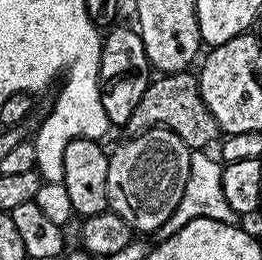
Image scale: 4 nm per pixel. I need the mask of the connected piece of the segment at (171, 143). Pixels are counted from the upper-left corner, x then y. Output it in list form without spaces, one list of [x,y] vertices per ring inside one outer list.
[[[155,126],[125,139],[108,155],[108,205],[137,235],[152,236],[166,224],[166,220],[170,220],[182,196],[188,193],[186,180],[190,180],[193,151],[188,149],[182,136],[170,132],[165,126]]]

